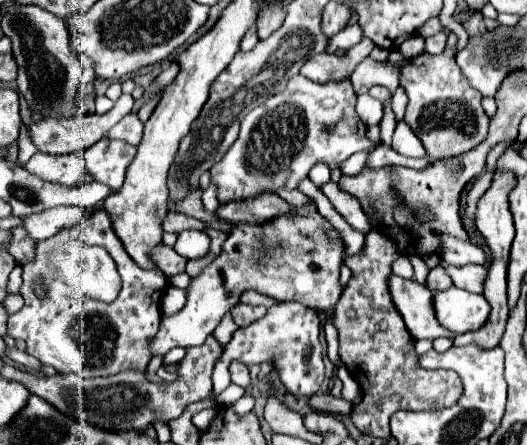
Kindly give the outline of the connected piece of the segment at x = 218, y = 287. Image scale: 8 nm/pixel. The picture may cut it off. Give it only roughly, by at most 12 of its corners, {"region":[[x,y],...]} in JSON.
{"region":[[308,205],[236,223],[160,321],[152,355],[204,343],[246,291],[316,311],[346,243]]}

